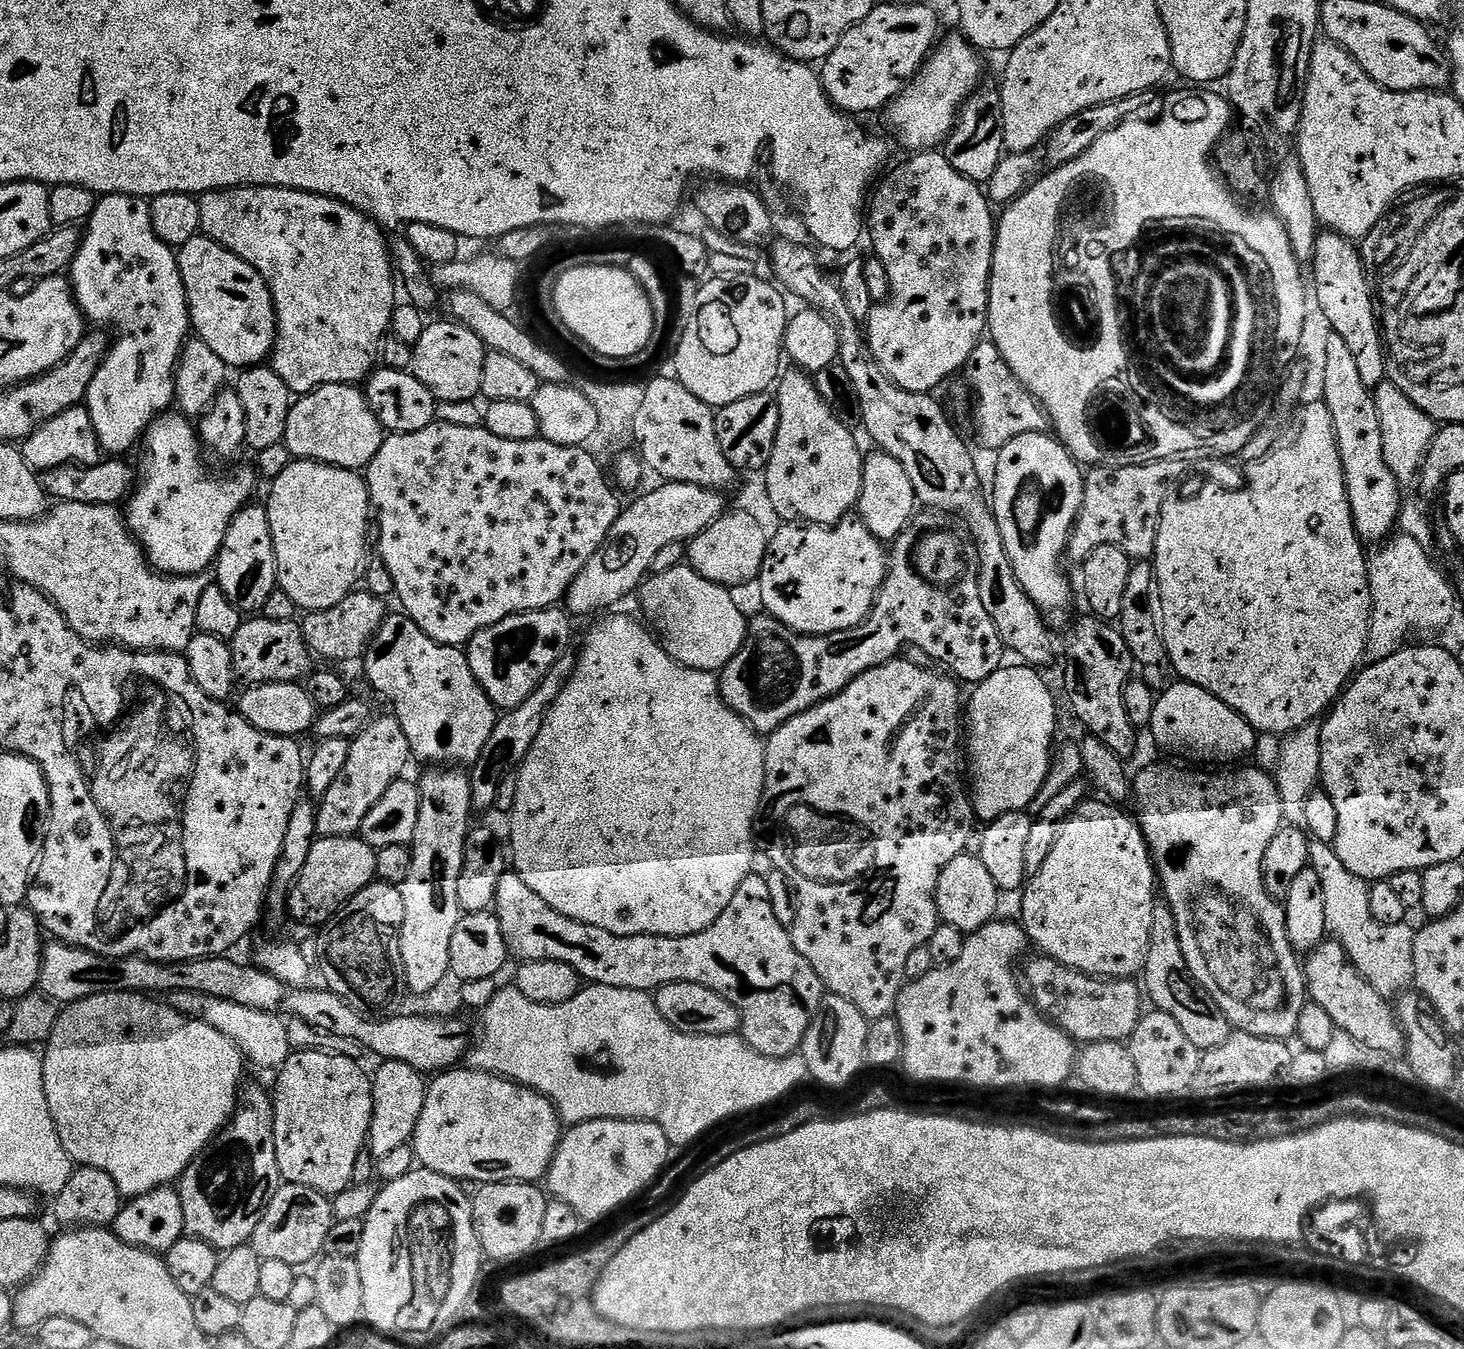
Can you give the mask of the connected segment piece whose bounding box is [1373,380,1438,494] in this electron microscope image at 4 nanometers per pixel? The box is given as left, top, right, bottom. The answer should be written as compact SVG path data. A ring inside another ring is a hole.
M1385 380L1373 391L1378 420L1381 423L1382 446L1386 464L1403 493L1408 494L1419 483L1419 472L1438 426L1424 411L1419 410L1394 384Z

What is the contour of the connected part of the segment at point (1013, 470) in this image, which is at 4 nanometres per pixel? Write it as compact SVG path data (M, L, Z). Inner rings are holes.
M1035 432L1034 434L1022 434L1018 438L1014 438L1010 442L1006 442L1004 448L999 449L995 453L996 456L996 473L992 476L992 494L990 490L990 507L993 516L1001 530L1001 538L1004 539L1005 554L1009 556L1010 566L1013 568L1017 581L1020 583L1022 591L1028 595L1044 614L1049 612L1060 612L1072 600L1072 588L1068 585L1068 580L1064 577L1064 568L1060 565L1060 559L1065 559L1068 551L1068 539L1072 537L1072 527L1076 524L1076 516L1080 512L1082 506L1082 498L1084 497L1084 477L1081 465L1078 463L1068 449L1056 439L1055 435L1048 432Z

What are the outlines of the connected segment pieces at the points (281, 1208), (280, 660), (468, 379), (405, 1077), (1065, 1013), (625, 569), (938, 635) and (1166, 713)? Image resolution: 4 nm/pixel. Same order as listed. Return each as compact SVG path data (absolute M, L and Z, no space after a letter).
M284 1182L274 1194L266 1214L262 1214L262 1222L258 1222L258 1230L254 1230L250 1247L261 1260L274 1258L293 1266L311 1265L323 1253L326 1234L330 1234L333 1223L329 1197L313 1188Z
M263 618L245 619L238 634L232 636L230 647L236 675L248 686L270 682L300 682L314 668L314 657L304 640L304 629L299 623L290 620L274 622Z
M444 318L441 324L429 323L422 338L412 350L411 371L435 394L437 401L446 403L475 401L481 395L482 370L486 349L484 343L465 324Z
M393 1060L383 1061L379 1065L376 1076L371 1077L372 1097L374 1098L374 1110L370 1118L370 1130L368 1131L367 1151L372 1152L373 1161L381 1160L386 1154L391 1154L398 1146L409 1143L418 1126L418 1118L422 1118L422 1106L426 1102L428 1084L426 1083L425 1073L414 1070L414 1066L406 1066L406 1062L394 1062Z
M1039 959L1025 966L1022 980L1027 995L1047 1020L1051 1020L1073 1041L1084 1046L1111 1040L1124 1042L1132 1037L1142 1015L1142 988L1135 979L1110 980L1087 976L1085 972L1076 972L1054 960Z
M664 482L641 500L625 507L612 527L612 536L590 558L590 562L572 580L566 597L567 611L573 617L588 616L603 608L612 608L623 596L637 591L652 572L654 558L666 546L684 544L695 539L700 532L726 512L724 500L715 488L703 488L693 484Z
M944 514L917 515L902 533L890 544L888 572L876 595L874 606L863 622L845 632L829 636L802 636L792 632L774 617L760 614L748 626L748 636L742 650L732 659L723 672L719 673L720 697L730 710L734 710L758 734L771 734L779 730L790 718L810 710L815 704L836 696L854 678L866 670L888 664L901 655L909 644L925 652L932 660L945 664L957 681L965 680L968 686L980 684L994 674L1005 663L1006 649L999 640L998 630L986 609L982 606L979 593L977 569L968 561L964 540L948 525L949 517Z
M1169 683L1155 697L1155 702L1150 734L1156 739L1157 746L1165 748L1172 756L1197 760L1200 766L1228 766L1231 760L1242 759L1256 747L1256 729L1249 726L1248 720L1239 716L1233 708L1226 706L1226 702L1202 690L1202 686Z

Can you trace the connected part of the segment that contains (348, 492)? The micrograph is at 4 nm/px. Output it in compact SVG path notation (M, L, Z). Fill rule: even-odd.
M293 459L277 477L270 480L270 486L272 493L268 496L266 507L274 538L279 591L290 594L297 609L305 613L325 612L330 610L330 606L338 606L338 602L346 599L357 587L366 564L364 547L368 544L368 524L370 528L367 479L350 468L335 468L319 464L317 460Z

